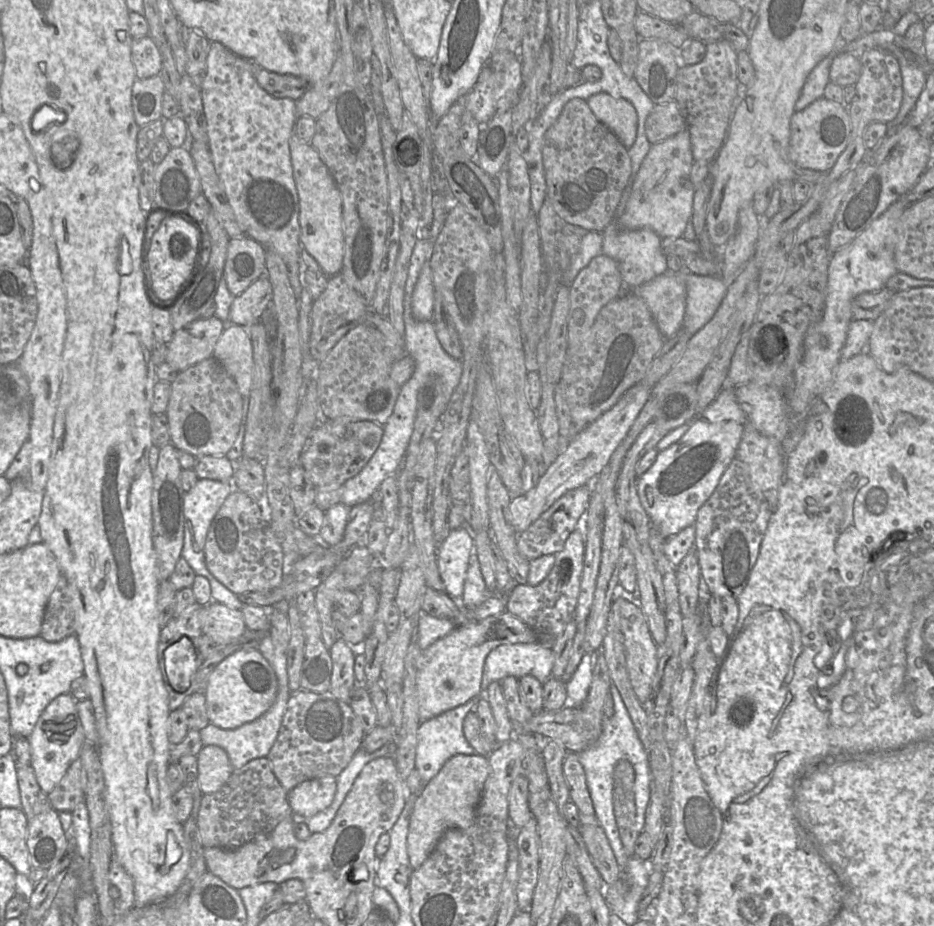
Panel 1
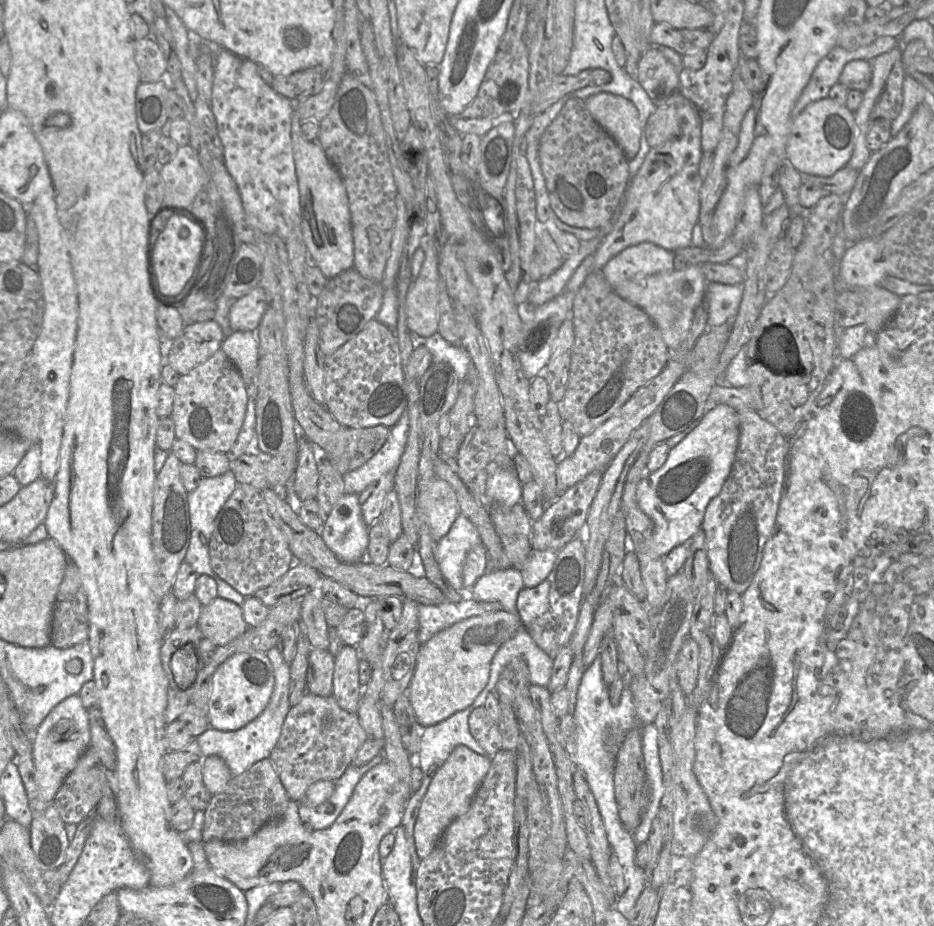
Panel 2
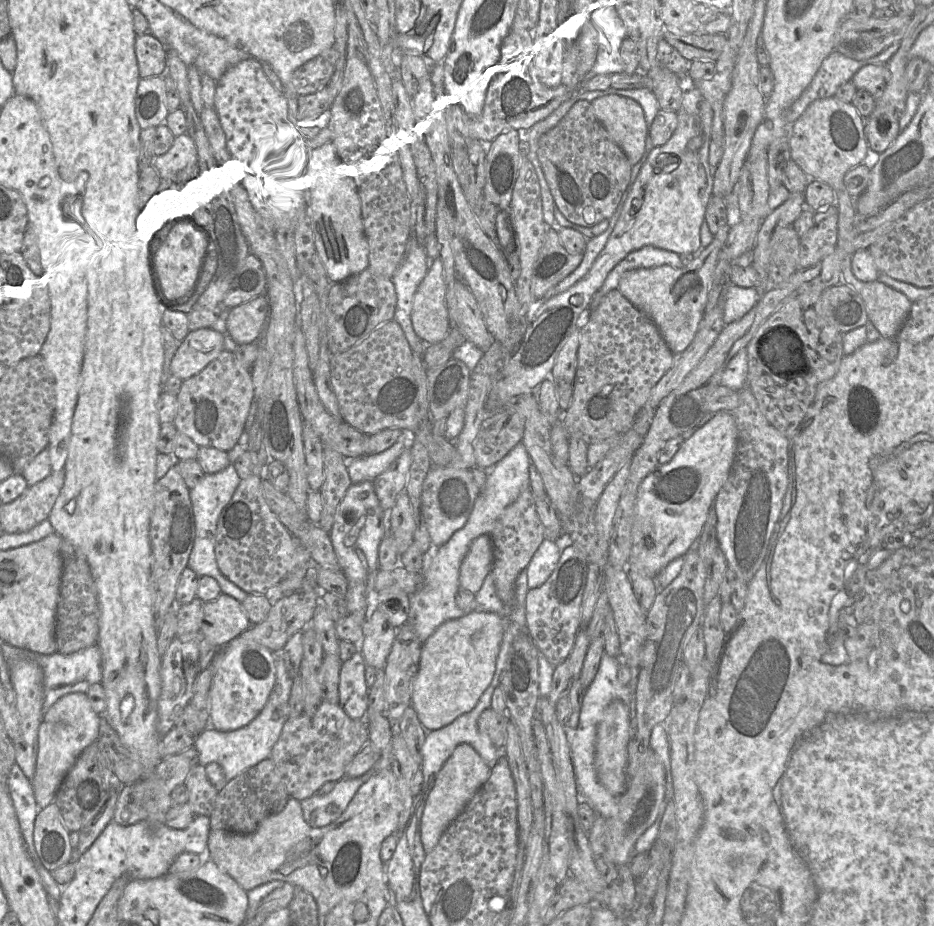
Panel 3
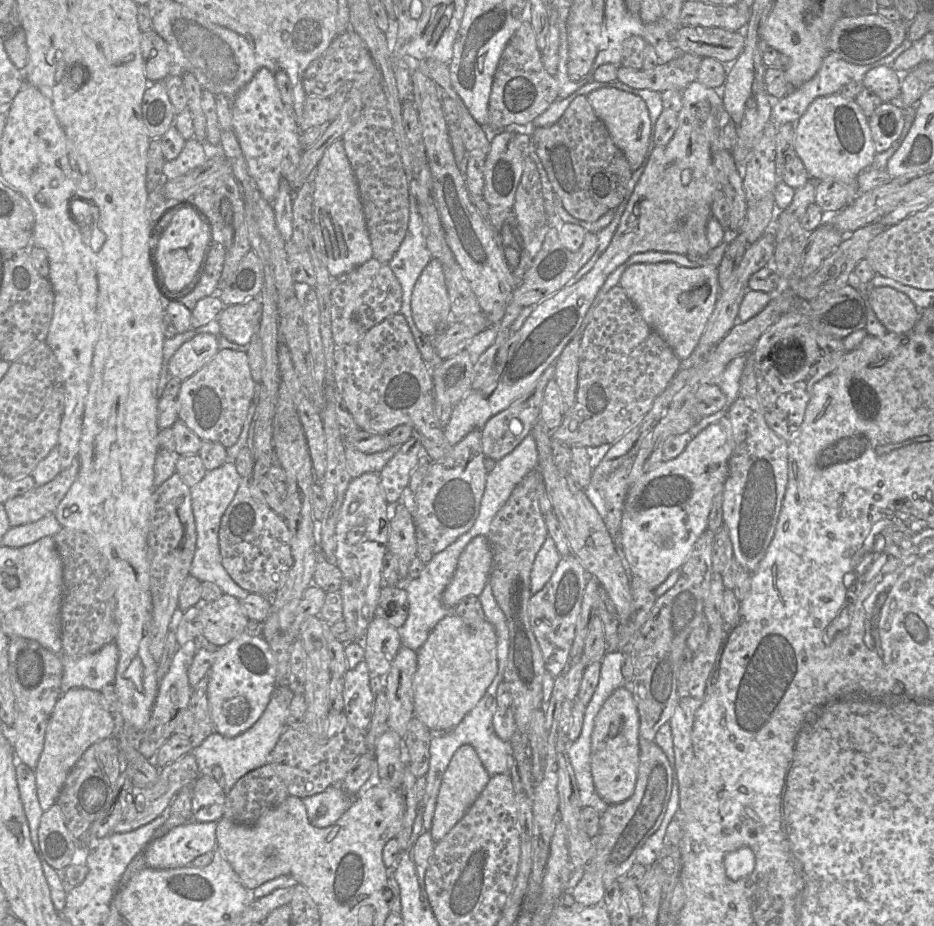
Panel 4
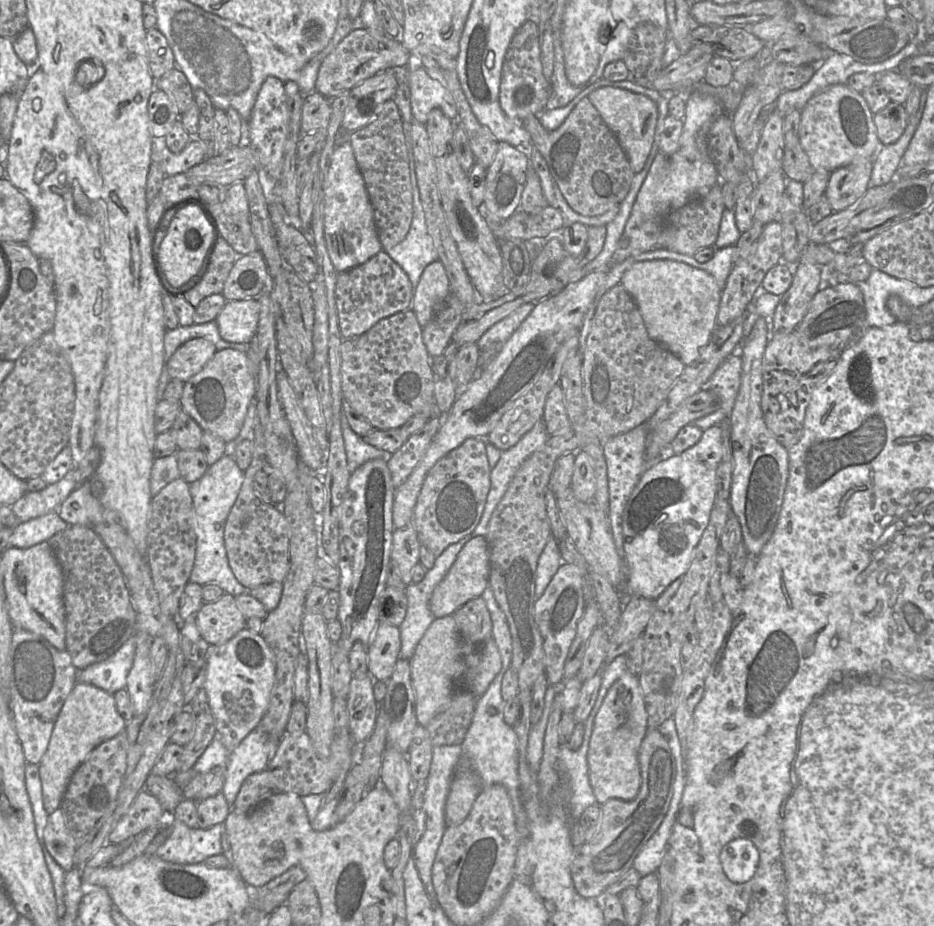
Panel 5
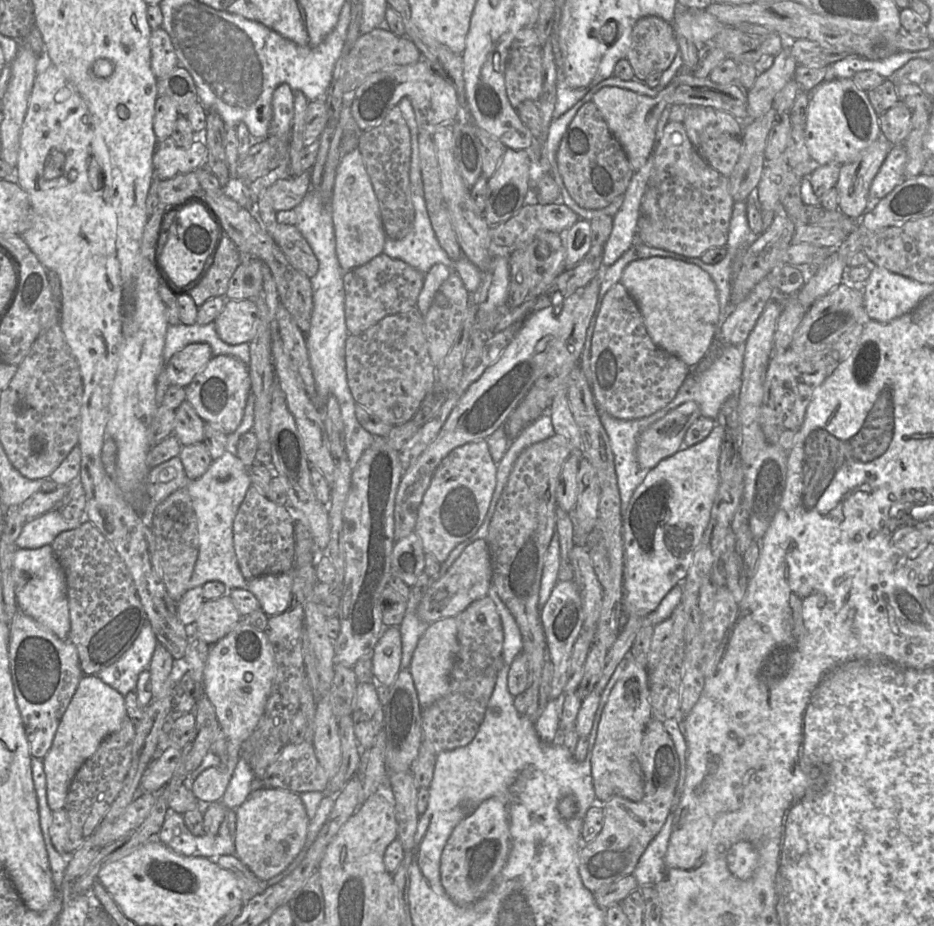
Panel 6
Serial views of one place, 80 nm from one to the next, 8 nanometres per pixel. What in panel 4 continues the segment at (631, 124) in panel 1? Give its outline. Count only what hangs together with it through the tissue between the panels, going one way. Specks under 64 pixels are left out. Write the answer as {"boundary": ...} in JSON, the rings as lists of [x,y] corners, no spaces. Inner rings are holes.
{"boundary":[[[609,87],[594,90],[587,97],[594,112],[608,129],[614,144],[626,157],[631,170],[640,168],[651,133],[651,120],[644,100],[637,95]]]}

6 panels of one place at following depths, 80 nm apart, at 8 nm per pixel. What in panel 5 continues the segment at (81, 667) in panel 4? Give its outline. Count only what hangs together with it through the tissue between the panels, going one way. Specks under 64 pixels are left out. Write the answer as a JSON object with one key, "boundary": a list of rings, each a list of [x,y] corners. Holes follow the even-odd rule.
{"boundary":[[[134,635],[103,662],[77,670],[77,682],[92,684],[110,694],[126,688],[136,651]]]}

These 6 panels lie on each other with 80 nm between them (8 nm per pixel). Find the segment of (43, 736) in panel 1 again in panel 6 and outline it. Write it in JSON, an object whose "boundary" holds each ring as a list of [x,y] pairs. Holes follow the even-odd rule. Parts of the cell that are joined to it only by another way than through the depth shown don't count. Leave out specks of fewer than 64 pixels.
{"boundary":[[[84,675],[58,725],[50,750],[43,758],[47,802],[55,812],[64,809],[70,784],[80,766],[109,735],[120,730],[127,716],[124,696],[97,675]]]}

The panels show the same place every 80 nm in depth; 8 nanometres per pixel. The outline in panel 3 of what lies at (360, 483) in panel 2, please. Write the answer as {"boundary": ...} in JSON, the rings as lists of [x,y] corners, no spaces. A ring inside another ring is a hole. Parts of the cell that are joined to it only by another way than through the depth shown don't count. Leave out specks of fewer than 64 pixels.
{"boundary":[[[404,433],[395,444],[378,454],[346,459],[352,484],[373,481],[382,474],[407,448],[409,439],[408,433]]]}

